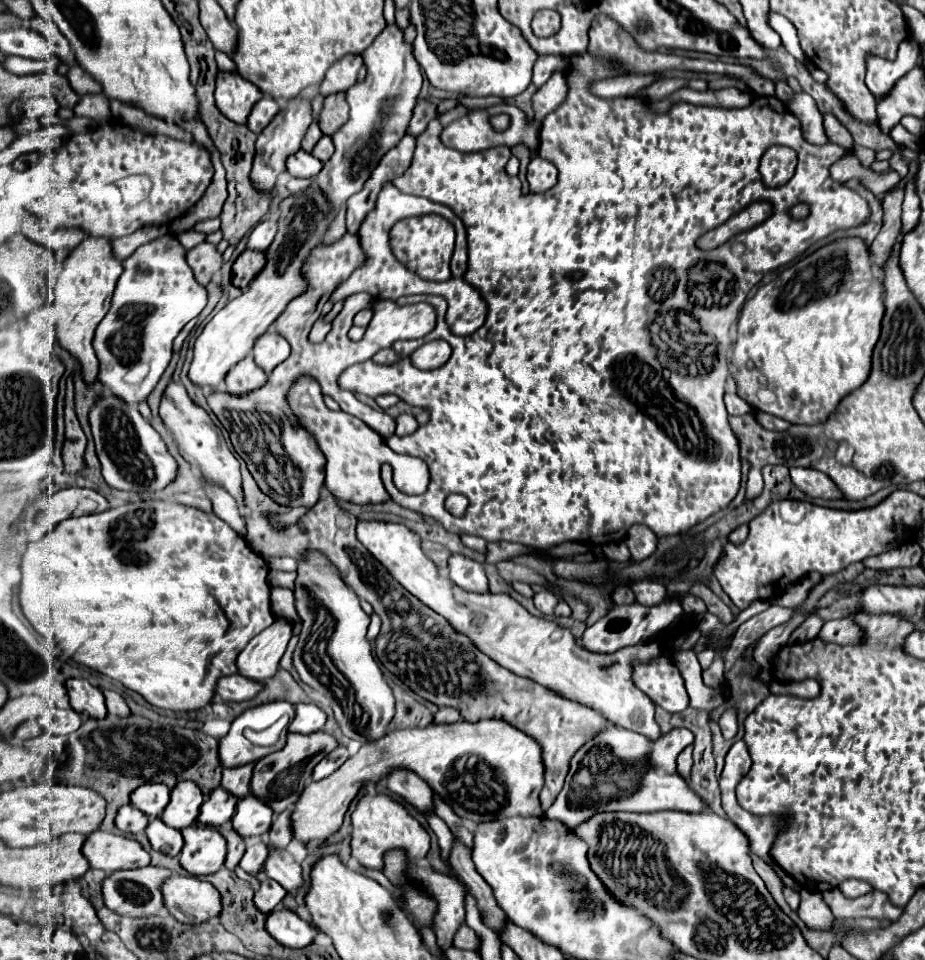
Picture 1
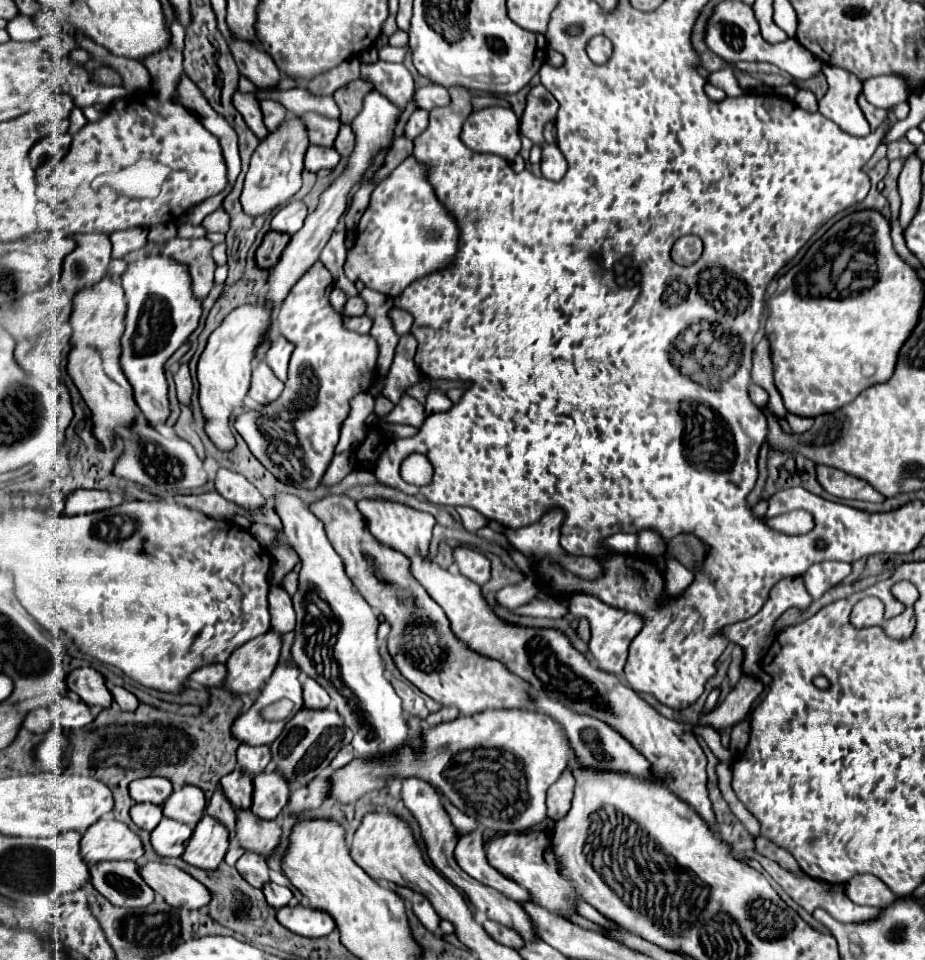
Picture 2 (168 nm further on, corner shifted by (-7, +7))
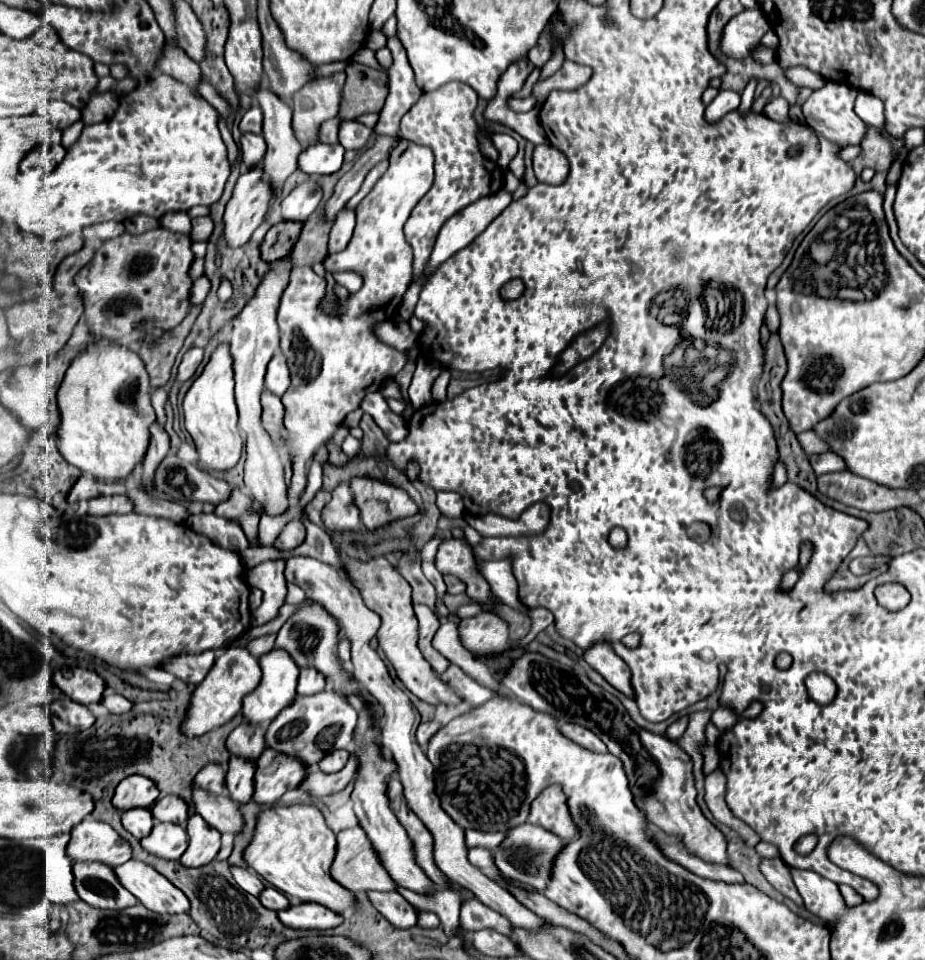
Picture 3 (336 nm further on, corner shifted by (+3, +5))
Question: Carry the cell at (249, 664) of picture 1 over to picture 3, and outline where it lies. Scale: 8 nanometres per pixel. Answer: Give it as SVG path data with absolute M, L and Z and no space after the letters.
M236 645L228 647L220 657L216 657L214 667L206 675L204 683L196 687L184 731L188 731L188 735L202 735L230 721L240 711L242 699L258 687L260 679L262 679L262 669L258 665L258 659L246 647L236 647Z

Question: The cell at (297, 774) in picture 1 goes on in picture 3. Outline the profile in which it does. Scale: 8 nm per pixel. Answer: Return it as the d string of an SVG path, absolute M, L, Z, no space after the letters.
M320 691L310 697L296 697L292 707L286 707L266 729L266 747L298 759L302 765L318 765L334 749L348 749L352 731L358 721L358 711L336 691Z

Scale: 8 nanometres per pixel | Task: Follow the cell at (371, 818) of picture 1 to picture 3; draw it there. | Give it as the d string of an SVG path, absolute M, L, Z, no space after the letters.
M360 825L340 831L336 835L338 839L338 847L336 847L336 859L332 863L332 877L336 881L340 881L344 887L348 887L350 891L396 891L396 881L388 875L388 871L382 867L380 857L372 845L372 841L368 839L366 831L360 829Z

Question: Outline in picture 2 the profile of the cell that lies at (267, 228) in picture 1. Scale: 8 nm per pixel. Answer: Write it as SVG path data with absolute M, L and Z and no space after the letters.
M290 201L286 207L282 207L274 219L272 219L272 229L274 231L280 231L280 233L288 233L288 235L294 235L304 219L308 215L308 209L302 201Z

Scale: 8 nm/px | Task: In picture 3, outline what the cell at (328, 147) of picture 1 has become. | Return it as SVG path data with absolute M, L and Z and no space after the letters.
M342 121L340 123L338 139L340 139L340 145L346 151L350 151L350 149L354 149L354 151L362 149L368 143L370 135L372 135L372 129L370 127L362 127L356 121Z

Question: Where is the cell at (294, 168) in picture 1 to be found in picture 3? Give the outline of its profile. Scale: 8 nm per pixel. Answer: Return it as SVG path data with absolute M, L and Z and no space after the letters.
M310 145L298 157L298 169L308 175L326 175L340 169L344 149L340 145Z

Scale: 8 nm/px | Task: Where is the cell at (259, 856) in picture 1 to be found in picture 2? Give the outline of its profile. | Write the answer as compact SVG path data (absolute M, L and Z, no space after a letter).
M244 853L238 863L236 863L238 873L256 889L262 889L266 883L270 883L268 879L268 867L262 855L254 855L254 853Z

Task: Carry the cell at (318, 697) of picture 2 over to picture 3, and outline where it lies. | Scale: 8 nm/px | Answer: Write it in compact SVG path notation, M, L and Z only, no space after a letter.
M302 669L300 677L298 677L298 695L316 695L324 689L324 677L318 671L312 669Z

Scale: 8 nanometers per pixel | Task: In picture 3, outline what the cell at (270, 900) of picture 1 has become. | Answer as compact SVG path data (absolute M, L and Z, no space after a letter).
M266 887L262 893L260 893L260 903L264 905L264 907L268 907L268 909L272 909L272 911L280 911L280 909L286 909L290 903L288 903L288 899L286 899L286 895L284 893L280 893L280 891L276 891L274 887Z

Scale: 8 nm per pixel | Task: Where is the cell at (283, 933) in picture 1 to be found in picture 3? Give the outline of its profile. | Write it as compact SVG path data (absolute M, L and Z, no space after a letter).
M300 903L294 907L288 907L284 911L276 913L278 919L290 927L290 929L332 929L342 923L342 917L328 911L326 907L320 907L318 903Z

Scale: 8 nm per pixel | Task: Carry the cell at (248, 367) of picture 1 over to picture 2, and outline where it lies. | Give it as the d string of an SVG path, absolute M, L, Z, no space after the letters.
M262 361L252 369L252 387L250 387L250 397L258 401L260 405L268 405L276 401L282 395L284 383L270 373L270 367Z

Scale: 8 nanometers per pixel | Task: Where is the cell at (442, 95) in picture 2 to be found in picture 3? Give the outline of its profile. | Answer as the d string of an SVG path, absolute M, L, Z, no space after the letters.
M398 35L388 37L388 49L392 51L394 63L398 67L392 67L390 71L390 83L388 83L388 99L384 109L380 111L380 121L376 123L376 133L384 135L398 135L398 123L404 113L410 111L410 107L420 99L422 91L414 83L412 67L406 59L406 49L402 47Z

